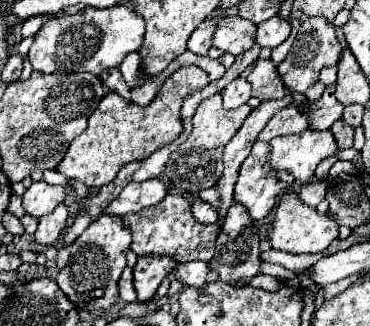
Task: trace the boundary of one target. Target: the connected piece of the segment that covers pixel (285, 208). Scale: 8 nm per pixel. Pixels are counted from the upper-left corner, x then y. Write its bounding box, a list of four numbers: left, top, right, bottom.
[270,191,338,253]

